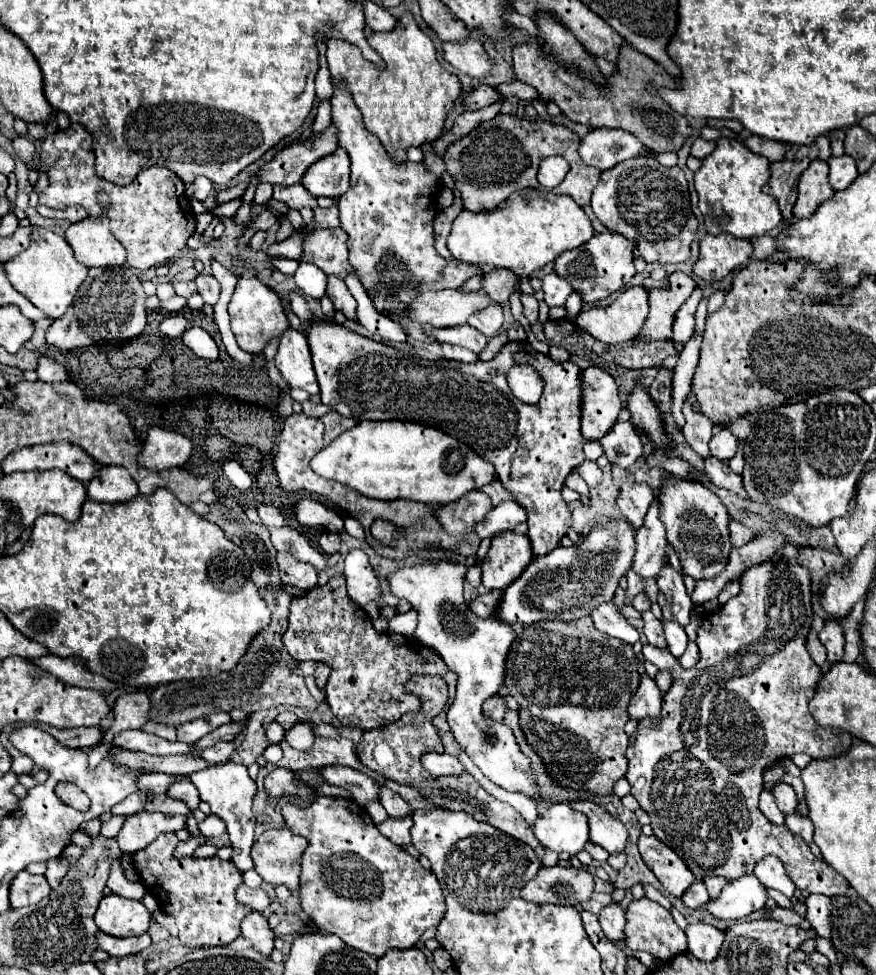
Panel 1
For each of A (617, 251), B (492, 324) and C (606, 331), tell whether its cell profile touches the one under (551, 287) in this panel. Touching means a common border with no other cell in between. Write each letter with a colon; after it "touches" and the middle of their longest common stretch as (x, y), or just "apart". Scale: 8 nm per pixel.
A: touches (563, 280)
B: apart
C: apart

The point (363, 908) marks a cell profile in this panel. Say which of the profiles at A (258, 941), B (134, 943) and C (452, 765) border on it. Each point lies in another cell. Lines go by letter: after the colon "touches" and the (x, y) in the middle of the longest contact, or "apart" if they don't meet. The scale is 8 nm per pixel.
A: apart
B: apart
C: apart

